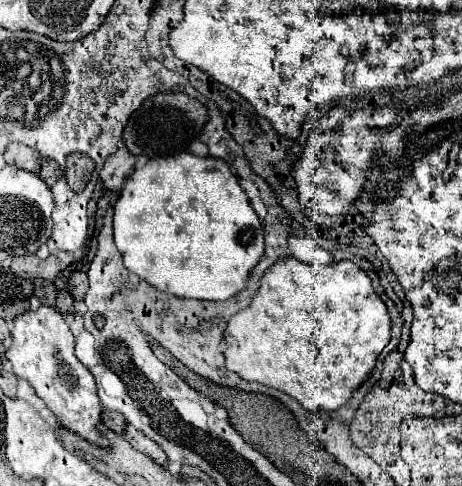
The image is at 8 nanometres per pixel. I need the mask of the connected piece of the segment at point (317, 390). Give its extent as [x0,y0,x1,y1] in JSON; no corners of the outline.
[224,257,390,411]

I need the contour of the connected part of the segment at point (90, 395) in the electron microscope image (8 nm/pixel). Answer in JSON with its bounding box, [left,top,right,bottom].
[6,305,108,447]

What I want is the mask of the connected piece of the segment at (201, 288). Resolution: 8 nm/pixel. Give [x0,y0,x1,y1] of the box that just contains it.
[114,151,264,301]

